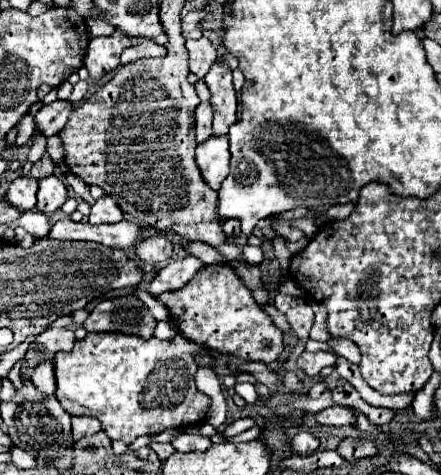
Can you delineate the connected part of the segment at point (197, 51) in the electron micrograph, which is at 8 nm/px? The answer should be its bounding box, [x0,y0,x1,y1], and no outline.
[187,37,217,79]

